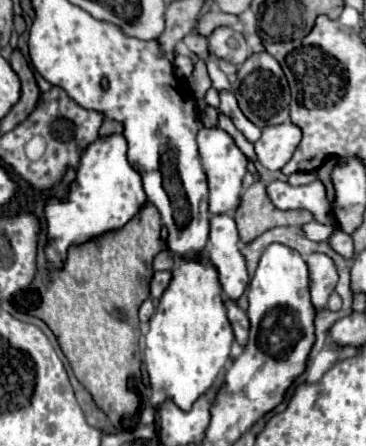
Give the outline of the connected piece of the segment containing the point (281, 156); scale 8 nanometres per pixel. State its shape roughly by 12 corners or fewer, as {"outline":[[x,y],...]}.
{"outline":[[290,121],[262,129],[254,143],[258,161],[282,169],[300,143]]}

